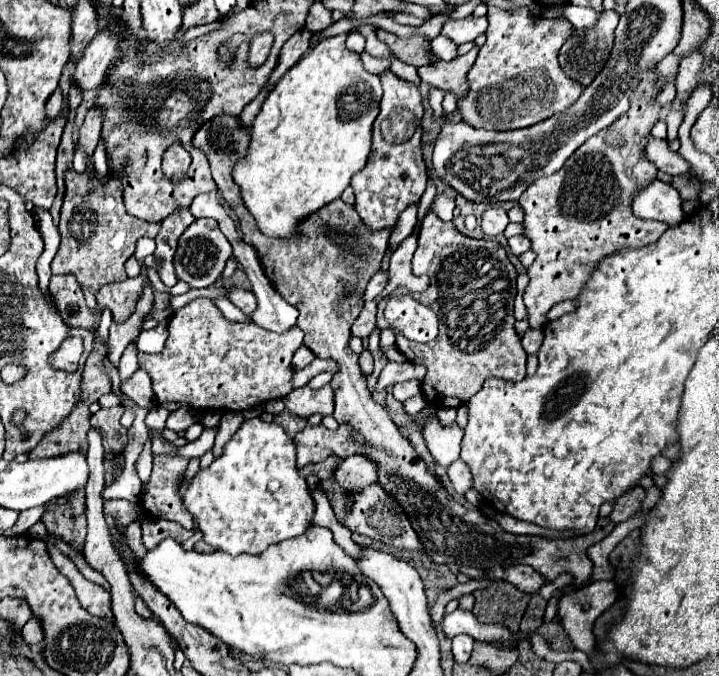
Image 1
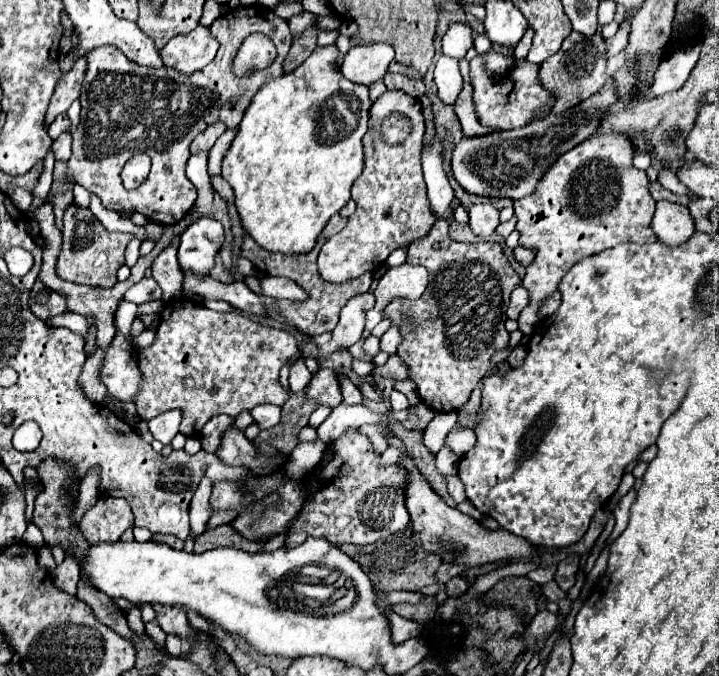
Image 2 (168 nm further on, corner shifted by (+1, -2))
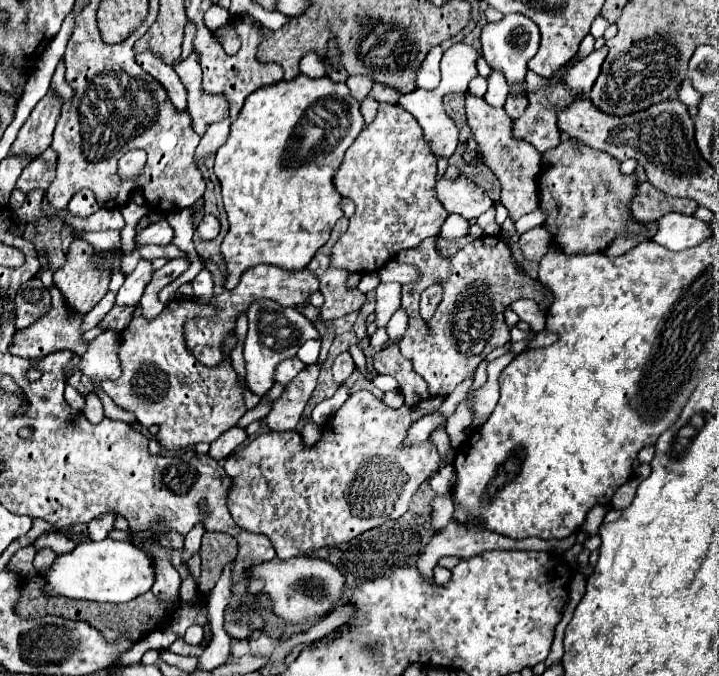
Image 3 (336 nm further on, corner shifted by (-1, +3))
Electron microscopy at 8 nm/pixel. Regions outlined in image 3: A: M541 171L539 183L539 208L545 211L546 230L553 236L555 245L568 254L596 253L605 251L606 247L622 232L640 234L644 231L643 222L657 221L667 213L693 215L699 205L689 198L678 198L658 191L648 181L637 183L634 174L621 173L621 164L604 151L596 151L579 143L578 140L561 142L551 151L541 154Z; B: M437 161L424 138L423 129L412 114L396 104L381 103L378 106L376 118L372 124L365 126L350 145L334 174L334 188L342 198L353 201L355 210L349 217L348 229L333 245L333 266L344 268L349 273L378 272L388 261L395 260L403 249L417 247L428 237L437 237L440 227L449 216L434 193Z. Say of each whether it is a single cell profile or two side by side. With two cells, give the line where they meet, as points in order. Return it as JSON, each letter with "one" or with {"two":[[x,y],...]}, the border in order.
{"A":{"two":[[637,183],[630,203],[630,213],[634,219],[641,223]]},"B":"one"}

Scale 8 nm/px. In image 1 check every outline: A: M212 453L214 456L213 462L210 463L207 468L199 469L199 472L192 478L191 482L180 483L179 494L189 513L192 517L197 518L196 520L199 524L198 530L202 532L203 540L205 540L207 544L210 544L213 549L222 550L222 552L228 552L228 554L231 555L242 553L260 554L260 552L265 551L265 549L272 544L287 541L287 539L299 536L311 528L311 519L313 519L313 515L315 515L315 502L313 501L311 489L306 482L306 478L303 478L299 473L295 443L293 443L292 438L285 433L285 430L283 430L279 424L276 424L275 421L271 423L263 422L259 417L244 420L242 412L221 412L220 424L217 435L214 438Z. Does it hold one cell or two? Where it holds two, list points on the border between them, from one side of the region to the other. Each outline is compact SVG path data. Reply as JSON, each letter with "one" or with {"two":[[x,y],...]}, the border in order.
{"A":{"two":[[244,420],[226,442],[220,456],[214,459]]}}

